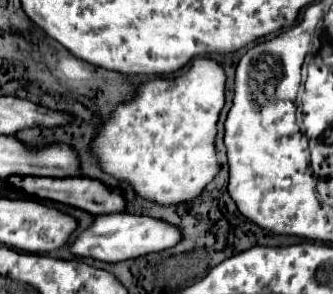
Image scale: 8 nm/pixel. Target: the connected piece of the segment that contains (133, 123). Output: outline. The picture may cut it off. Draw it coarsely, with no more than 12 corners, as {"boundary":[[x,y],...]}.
{"boundary":[[207,56],[120,104],[93,150],[159,204],[217,174],[225,72]]}

